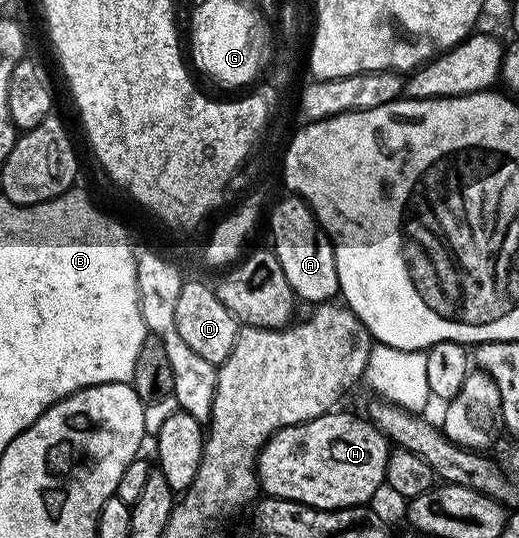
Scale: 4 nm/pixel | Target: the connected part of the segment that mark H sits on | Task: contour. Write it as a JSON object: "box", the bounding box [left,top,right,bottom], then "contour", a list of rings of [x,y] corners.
{"box":[259,409,393,511],"contour":[[[336,409],[301,425],[282,427],[259,450],[260,488],[268,496],[292,499],[321,511],[370,504],[379,486],[384,486],[387,458],[393,447],[370,419],[359,415],[346,415],[343,409]]]}

